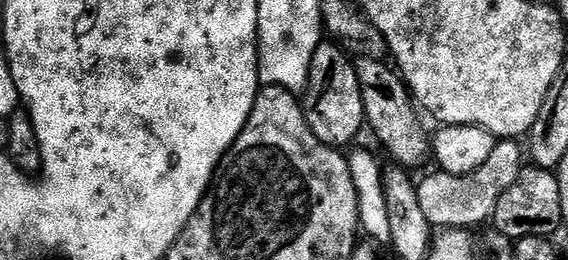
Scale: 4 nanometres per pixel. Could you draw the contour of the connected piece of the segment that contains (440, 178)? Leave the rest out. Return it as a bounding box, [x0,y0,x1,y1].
[416,140,524,229]

